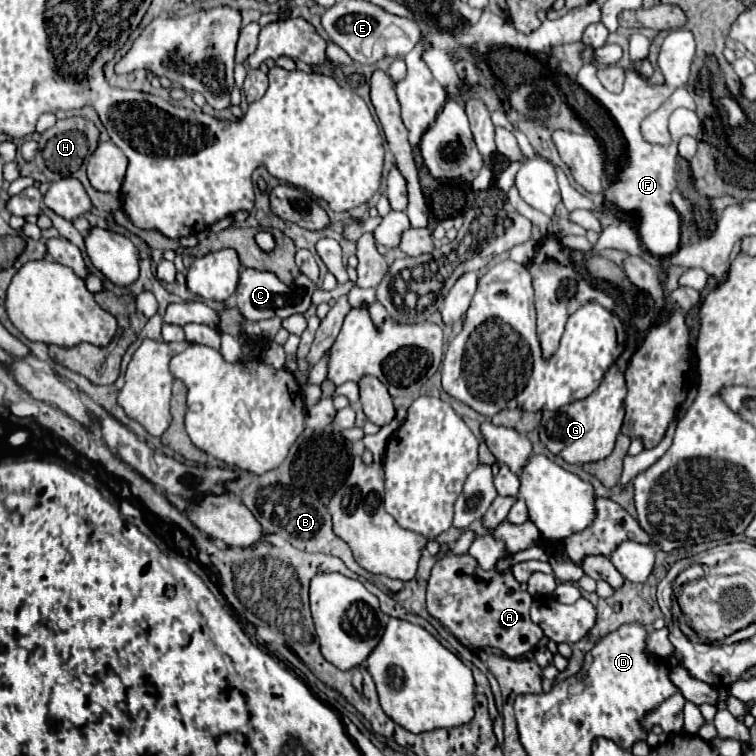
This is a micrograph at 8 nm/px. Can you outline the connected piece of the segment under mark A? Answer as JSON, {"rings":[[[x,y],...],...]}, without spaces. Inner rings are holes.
{"rings":[[[448,551],[436,561],[428,579],[426,603],[428,613],[470,651],[492,647],[516,659],[532,651],[544,637],[542,629],[530,621],[532,595],[520,589],[512,571],[484,571],[468,553],[454,555]]]}

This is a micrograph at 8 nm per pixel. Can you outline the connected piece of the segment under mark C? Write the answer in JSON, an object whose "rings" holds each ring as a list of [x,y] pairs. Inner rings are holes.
{"rings":[[[242,267],[240,279],[238,279],[238,289],[236,289],[236,307],[248,321],[262,321],[262,319],[272,319],[272,317],[286,319],[290,315],[304,313],[310,307],[310,297],[314,293],[314,289],[316,289],[314,283],[302,273],[296,277],[294,287],[288,287],[274,273]]]}

